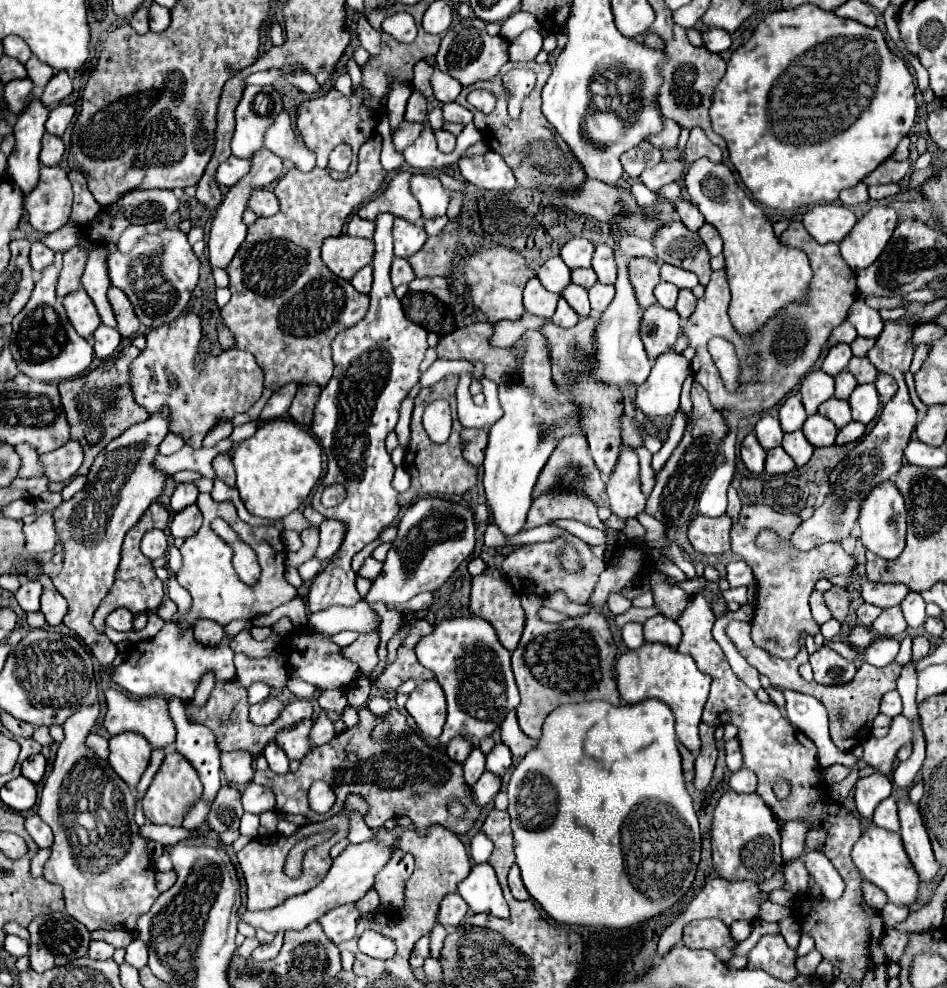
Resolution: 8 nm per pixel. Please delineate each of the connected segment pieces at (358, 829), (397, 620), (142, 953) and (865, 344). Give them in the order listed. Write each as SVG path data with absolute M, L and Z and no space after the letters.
M350 813L350 835L348 839L352 843L362 843L362 841L372 841L374 831L364 823L364 819L358 813Z
M370 603L369 605L382 618L379 629L380 644L377 650L380 661L375 670L368 675L371 680L375 680L381 674L386 663L388 641L399 629L403 615L401 612L389 610L384 603Z
M134 939L128 947L126 947L126 963L130 963L136 969L142 969L148 961L148 947L140 941Z
M858 337L850 347L852 347L852 353L856 355L856 357L866 357L866 353L874 347L874 339L866 339L866 337Z

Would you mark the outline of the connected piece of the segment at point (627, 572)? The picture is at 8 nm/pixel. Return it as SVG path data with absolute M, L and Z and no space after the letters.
M628 539L622 547L618 547L610 567L606 567L600 575L600 581L590 597L590 613L572 617L564 623L546 623L538 617L538 609L542 607L542 597L538 595L522 595L522 605L526 611L526 629L522 633L520 645L512 653L512 671L516 675L516 683L520 689L520 705L516 707L520 729L532 737L542 737L544 719L560 705L566 703L584 703L602 699L612 705L620 705L620 695L614 679L614 661L616 661L616 645L608 623L602 615L602 605L606 603L604 593L622 591L624 583L630 583L642 571L642 559L646 555L646 547L640 547L638 539Z

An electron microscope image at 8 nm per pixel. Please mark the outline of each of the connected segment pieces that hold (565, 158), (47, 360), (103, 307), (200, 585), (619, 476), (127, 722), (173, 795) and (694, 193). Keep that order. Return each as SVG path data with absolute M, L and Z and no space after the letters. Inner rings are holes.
M536 61L514 63L514 65L516 67L520 67L520 65L530 67L530 69L534 69L534 73L538 77L534 91L524 101L524 111L522 111L522 115L520 115L518 121L512 121L510 115L508 115L508 109L506 109L508 107L508 95L506 95L504 87L502 87L502 73L498 73L494 79L480 81L480 83L472 83L470 87L464 87L462 93L458 95L458 103L460 105L466 105L466 95L472 89L488 89L488 91L492 91L492 93L498 95L496 109L490 115L482 113L482 111L474 111L474 125L482 133L482 139L486 141L486 145L490 149L494 149L496 153L500 153L502 159L506 159L506 165L512 169L516 181L522 187L536 187L536 185L556 187L556 189L574 189L574 187L578 187L586 179L586 173L582 171L580 163L572 157L568 145L556 135L556 131L550 127L550 123L542 115L540 91L544 87L544 83L548 81L550 73L552 73L552 67L548 63L540 65Z
M56 252L54 263L40 273L30 301L16 315L16 319L12 319L12 335L8 343L20 373L44 383L60 383L66 379L74 379L82 375L94 359L92 343L74 331L72 323L66 317L62 301L56 297L56 281L62 269L62 257L63 252Z
M96 249L88 255L88 263L86 263L86 271L82 275L82 287L86 289L86 293L90 295L90 299L94 301L102 323L114 327L116 319L112 313L112 307L108 303L106 291L110 289L112 281L108 279L108 267L106 267L106 259L108 259L108 249Z
M200 493L196 505L200 507L204 521L202 521L200 531L194 537L186 539L184 545L180 547L180 553L184 557L184 565L182 565L180 573L176 575L178 583L184 589L190 591L194 603L192 603L192 609L184 617L180 617L180 621L178 621L180 625L192 627L194 621L198 621L198 619L212 619L220 625L226 625L234 619L250 621L256 615L270 613L272 609L280 607L282 603L288 603L290 599L294 599L298 595L296 589L290 583L286 583L286 579L282 575L284 573L284 561L286 561L286 549L282 545L284 543L282 531L278 527L252 527L236 515L236 507L234 507L232 501L218 503L210 497L210 493ZM216 517L224 519L236 531L240 541L250 545L254 549L254 553L258 555L258 563L262 567L262 577L256 585L252 585L252 587L244 585L238 579L238 575L234 573L234 569L232 569L232 553L234 553L232 547L222 537L218 537L210 527L210 523Z
M624 447L616 463L614 473L606 483L608 505L620 519L630 519L642 513L646 505L646 495L640 489L640 467L638 455L632 447Z
M108 689L106 691L106 703L108 703L108 713L104 717L104 727L110 735L120 735L126 731L140 733L146 737L146 741L154 749L164 749L170 747L176 741L176 727L172 727L172 717L168 715L168 701L164 697L130 697L122 691Z
M168 751L164 757L164 763L160 771L156 773L152 785L146 791L144 797L144 815L148 821L156 825L182 825L182 819L186 815L186 809L196 803L202 797L202 783L198 779L196 769L190 765L186 757L182 757L176 751Z
M698 159L690 163L684 175L686 191L692 203L698 205L704 219L714 225L724 239L724 257L728 283L732 291L730 319L742 335L758 331L776 311L784 309L790 301L808 301L806 289L812 279L808 255L800 249L784 247L772 231L770 219L760 205L752 201L736 183L726 163L712 163L710 159Z

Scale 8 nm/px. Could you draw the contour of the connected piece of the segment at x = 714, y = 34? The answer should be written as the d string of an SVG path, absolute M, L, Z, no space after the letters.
M712 27L702 37L704 37L704 47L712 53L722 53L722 51L730 49L730 45L732 45L732 39L730 39L728 31L724 31L724 29Z

